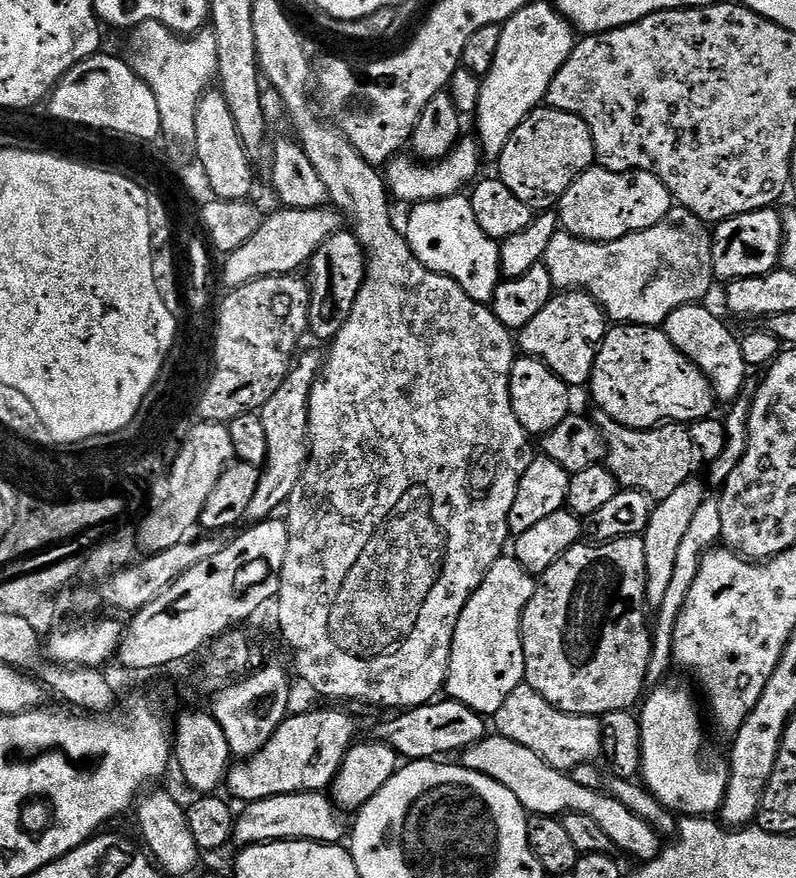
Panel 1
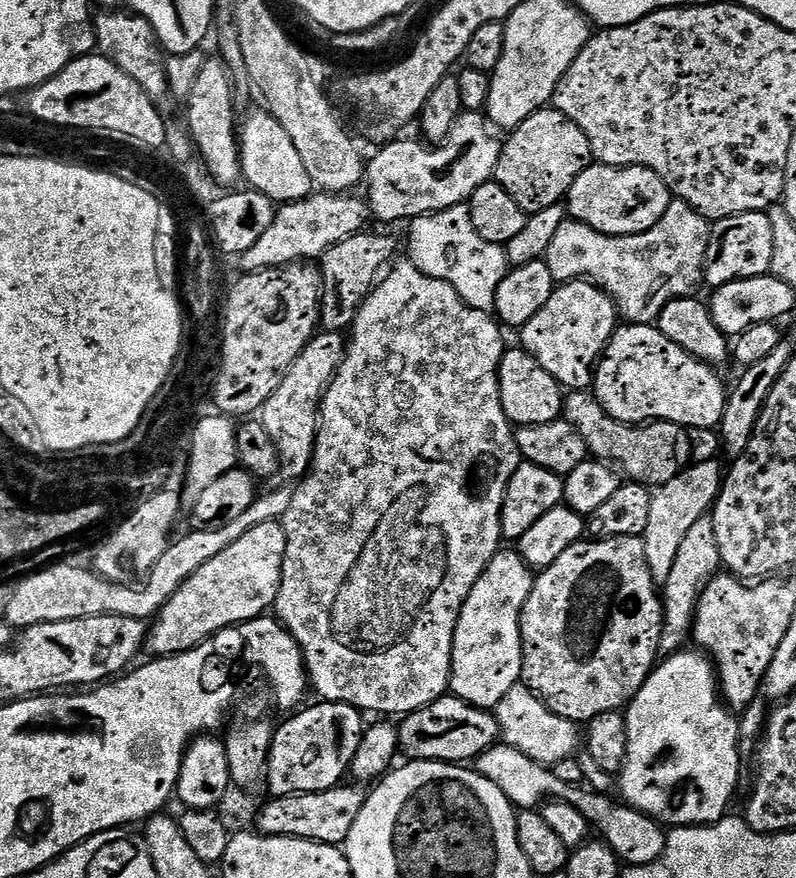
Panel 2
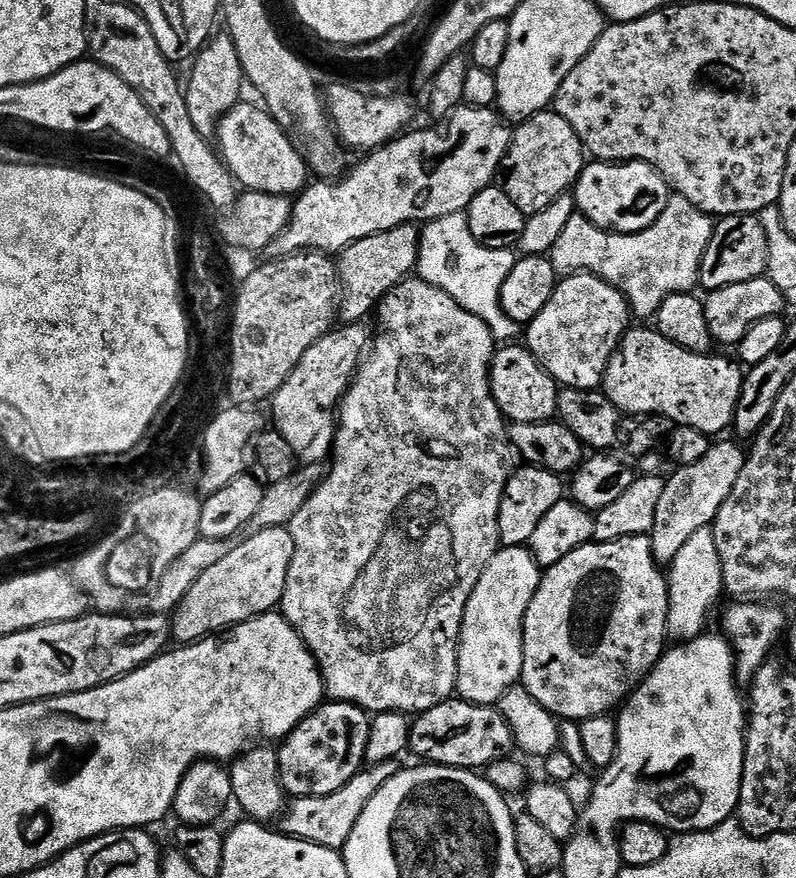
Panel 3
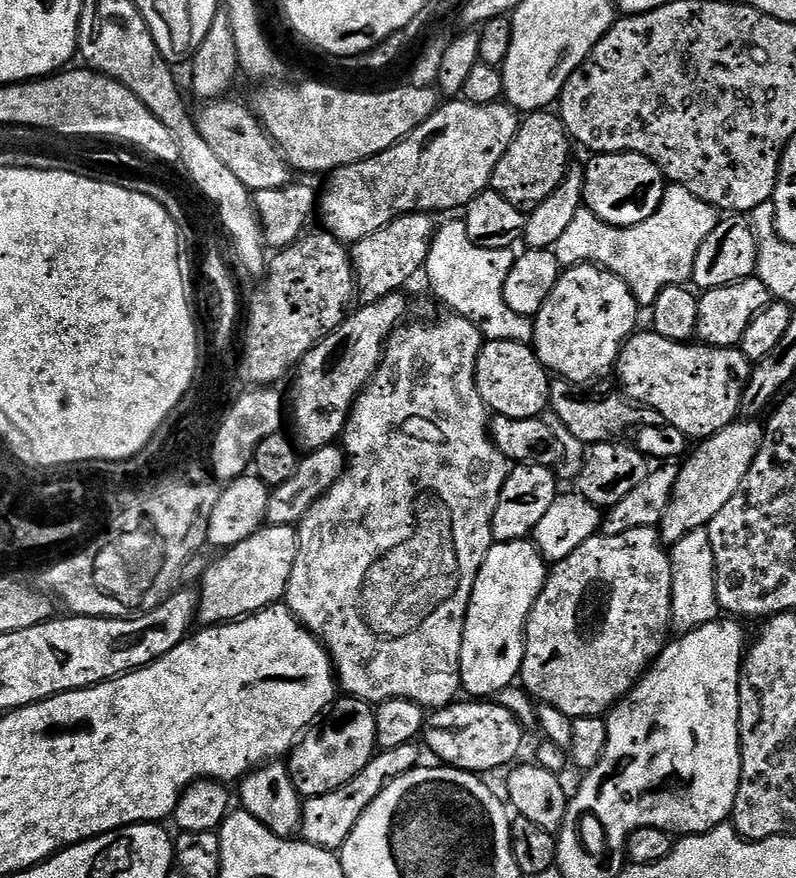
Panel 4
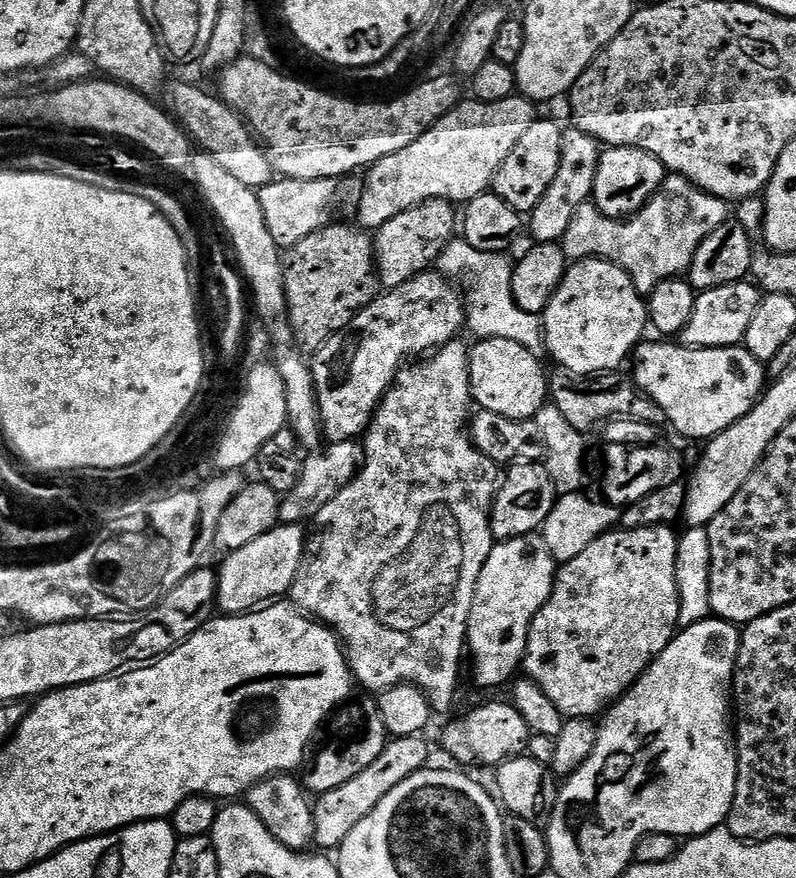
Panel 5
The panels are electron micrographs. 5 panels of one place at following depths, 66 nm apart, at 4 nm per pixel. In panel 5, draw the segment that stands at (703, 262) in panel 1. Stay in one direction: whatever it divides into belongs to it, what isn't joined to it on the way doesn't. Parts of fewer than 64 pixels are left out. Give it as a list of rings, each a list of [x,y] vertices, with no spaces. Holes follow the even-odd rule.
[[[668,174],[659,192],[648,199],[646,206],[625,219],[615,220],[613,216],[602,214],[592,202],[578,206],[570,227],[558,243],[569,261],[595,258],[614,262],[614,266],[626,270],[641,296],[647,298],[658,282],[683,277],[694,262],[694,254],[698,254],[698,246],[728,219],[729,201],[706,194],[686,178]]]

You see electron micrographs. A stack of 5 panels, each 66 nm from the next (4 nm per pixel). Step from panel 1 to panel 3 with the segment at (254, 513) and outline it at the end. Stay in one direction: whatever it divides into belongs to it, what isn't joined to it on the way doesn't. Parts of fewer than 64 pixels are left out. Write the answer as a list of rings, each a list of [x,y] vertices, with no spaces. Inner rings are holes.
[[[341,323],[339,326],[333,327],[332,331],[326,333],[318,342],[314,342],[314,346],[310,346],[310,350],[306,350],[306,354],[302,354],[302,362],[298,362],[298,366],[294,366],[290,378],[286,378],[286,382],[282,382],[282,386],[271,396],[271,427],[278,434],[282,434],[282,438],[286,438],[290,450],[294,450],[297,461],[301,465],[323,465],[329,459],[332,445],[336,443],[338,405],[344,399],[353,380],[356,379],[356,370],[360,367],[360,362],[364,359],[369,347],[370,328],[367,323]]]

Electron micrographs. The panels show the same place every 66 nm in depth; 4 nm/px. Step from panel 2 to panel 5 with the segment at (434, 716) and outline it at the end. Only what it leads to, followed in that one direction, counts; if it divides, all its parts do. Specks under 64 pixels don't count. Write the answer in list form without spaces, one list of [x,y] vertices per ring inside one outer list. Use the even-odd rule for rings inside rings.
[[[496,700],[450,721],[444,728],[444,748],[460,764],[481,764],[492,770],[516,756],[525,755],[529,735],[526,718],[518,714],[514,705]]]

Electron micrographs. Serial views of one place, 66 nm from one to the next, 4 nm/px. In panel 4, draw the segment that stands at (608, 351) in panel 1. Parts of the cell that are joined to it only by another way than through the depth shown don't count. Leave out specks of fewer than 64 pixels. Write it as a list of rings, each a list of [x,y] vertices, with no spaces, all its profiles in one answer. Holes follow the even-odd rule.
[[[640,330],[629,336],[624,343],[614,372],[615,375],[620,375],[623,395],[629,400],[658,410],[665,425],[677,427],[689,438],[707,438],[737,419],[742,394],[752,370],[753,365],[744,357],[739,347],[709,348],[700,342],[667,340],[651,330]]]

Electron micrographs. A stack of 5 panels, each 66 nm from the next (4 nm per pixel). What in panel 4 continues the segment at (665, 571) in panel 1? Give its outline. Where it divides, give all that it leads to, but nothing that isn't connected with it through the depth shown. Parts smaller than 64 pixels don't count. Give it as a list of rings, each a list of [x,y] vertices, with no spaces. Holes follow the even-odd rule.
[[[740,418],[726,425],[722,430],[718,430],[712,436],[701,439],[697,443],[700,445],[697,448],[695,445],[691,449],[690,455],[680,464],[680,473],[676,479],[672,497],[658,525],[661,541],[665,545],[673,546],[692,531],[703,529],[718,514],[718,510],[722,510],[722,506],[726,506],[726,502],[730,502],[730,498],[734,498],[738,486],[742,486],[742,482],[762,446],[764,430],[763,423],[752,418]]]

